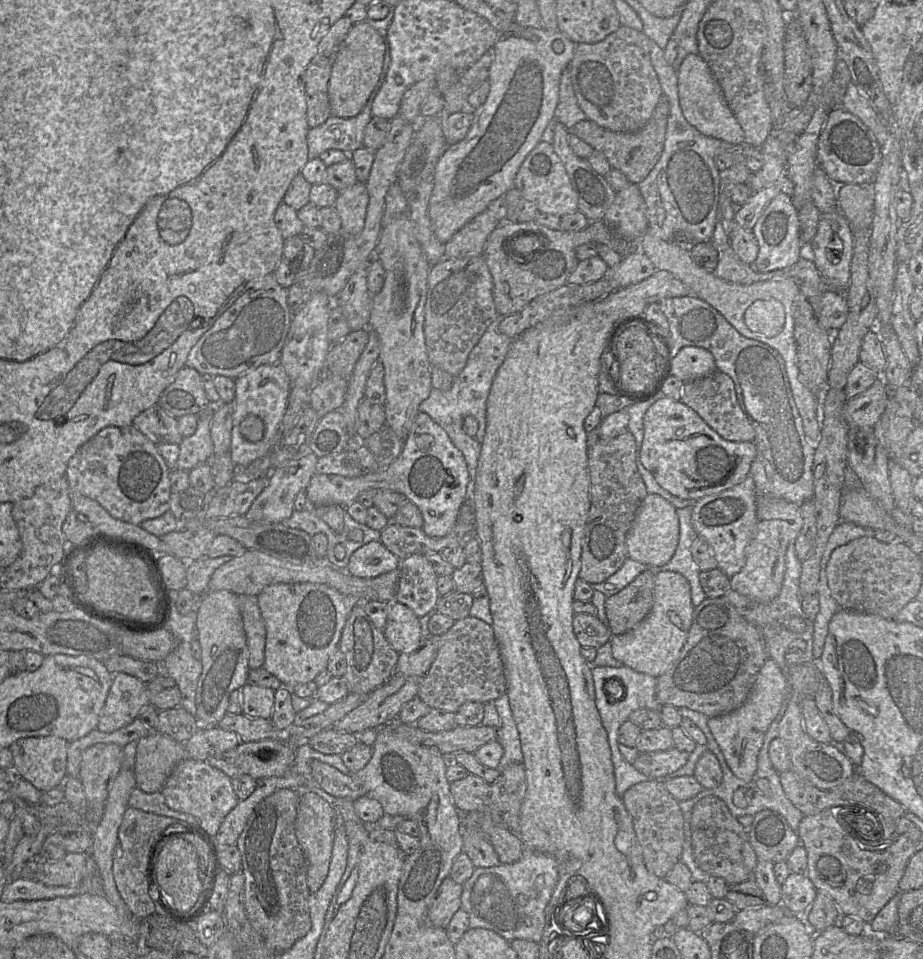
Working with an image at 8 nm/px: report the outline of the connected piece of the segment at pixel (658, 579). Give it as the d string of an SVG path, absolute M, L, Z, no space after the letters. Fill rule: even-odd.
M659 572L654 579L651 611L631 631L611 637L613 657L636 672L655 678L662 676L679 658L692 625L694 608L687 579L678 572Z

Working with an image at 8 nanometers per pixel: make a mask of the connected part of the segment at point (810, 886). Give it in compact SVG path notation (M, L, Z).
M790 874L782 885L782 906L795 915L806 915L817 896L817 888L807 875Z

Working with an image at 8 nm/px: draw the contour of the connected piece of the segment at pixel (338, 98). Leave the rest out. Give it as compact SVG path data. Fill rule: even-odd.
M366 21L353 24L331 70L328 84L331 114L340 118L352 118L361 112L380 79L384 55L385 43L382 36Z

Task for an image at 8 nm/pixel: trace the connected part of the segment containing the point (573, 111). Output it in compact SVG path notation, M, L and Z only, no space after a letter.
M569 66L563 71L560 78L559 101L554 119L569 130L578 122L587 119L578 105L570 78Z

